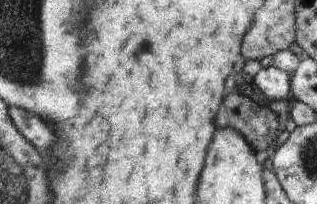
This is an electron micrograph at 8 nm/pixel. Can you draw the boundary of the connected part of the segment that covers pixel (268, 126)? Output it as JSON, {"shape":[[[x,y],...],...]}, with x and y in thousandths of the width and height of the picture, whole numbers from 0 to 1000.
{"shape":[[[732,456],[694,525],[694,632],[744,632],[814,750],[836,750],[877,657],[877,564],[795,485]]]}

